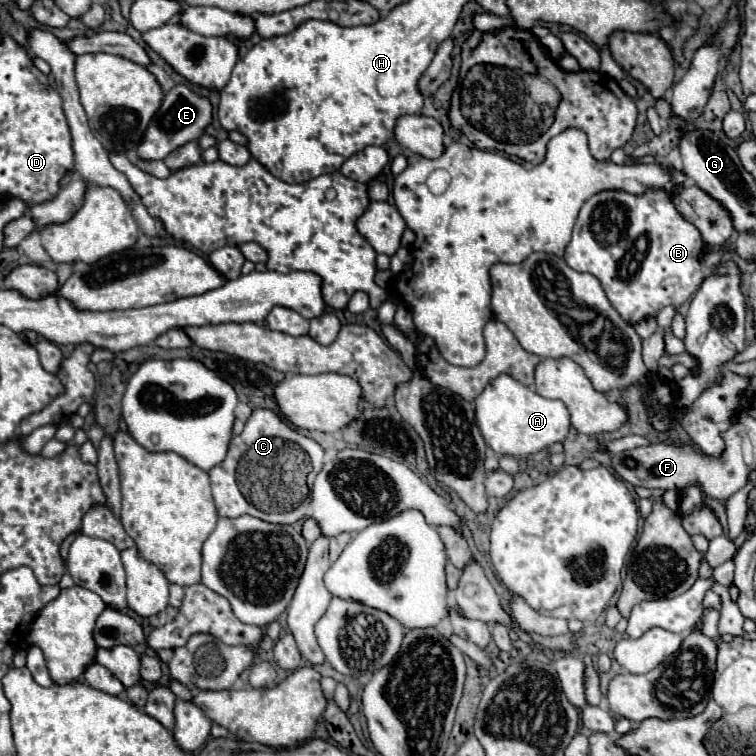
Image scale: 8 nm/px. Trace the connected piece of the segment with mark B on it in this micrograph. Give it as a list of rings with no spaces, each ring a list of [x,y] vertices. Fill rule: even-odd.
[[[605,190],[593,194],[583,204],[573,240],[565,250],[565,262],[577,272],[589,272],[599,278],[621,318],[637,324],[641,318],[655,316],[665,306],[679,308],[697,292],[705,278],[701,266],[705,246],[701,232],[677,212],[667,192],[649,190],[641,196],[631,196],[621,190]],[[623,212],[625,228],[621,232],[617,228],[615,232],[605,232],[605,226],[619,226]],[[605,216],[607,220],[615,218],[615,222],[605,224]]]

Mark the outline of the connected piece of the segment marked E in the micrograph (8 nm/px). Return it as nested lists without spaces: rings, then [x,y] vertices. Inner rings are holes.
[[[177,84],[175,88],[171,88],[165,94],[163,104],[161,104],[159,112],[153,116],[153,120],[149,122],[149,128],[145,132],[143,142],[139,144],[137,152],[145,160],[163,160],[169,152],[181,148],[181,144],[199,140],[199,136],[205,132],[205,128],[211,122],[213,122],[213,106],[211,106],[209,98],[195,94],[185,84]]]

